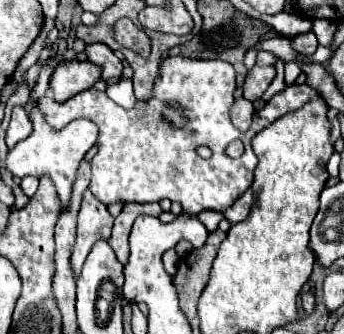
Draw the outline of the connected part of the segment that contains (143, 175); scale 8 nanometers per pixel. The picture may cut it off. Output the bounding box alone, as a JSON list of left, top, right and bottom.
[39,57,319,215]

